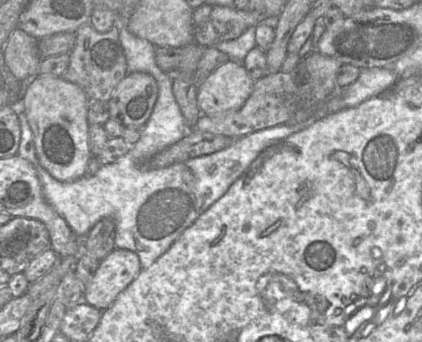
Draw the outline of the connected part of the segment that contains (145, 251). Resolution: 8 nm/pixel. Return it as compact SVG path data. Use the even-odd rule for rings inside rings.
M127 26L121 27L120 42L126 57L128 73L148 73L154 77L158 85L158 97L153 111L141 127L140 138L132 145L130 151L117 161L101 166L91 177L82 176L69 182L59 181L41 166L36 155L32 130L24 111L20 111L17 113L21 128L17 155L35 167L44 200L66 220L76 236L85 237L100 219L110 217L116 226L115 248L134 251L139 257L142 269L149 267L166 252L187 228L222 198L269 145L308 128L329 114L361 104L382 93L399 79L392 67L361 69L355 82L337 89L326 102L311 111L301 122L260 129L235 139L230 146L220 151L167 167L148 169L143 165L145 161L180 141L190 128L174 97L173 77L159 69L155 62L156 46L146 39L133 35Z

